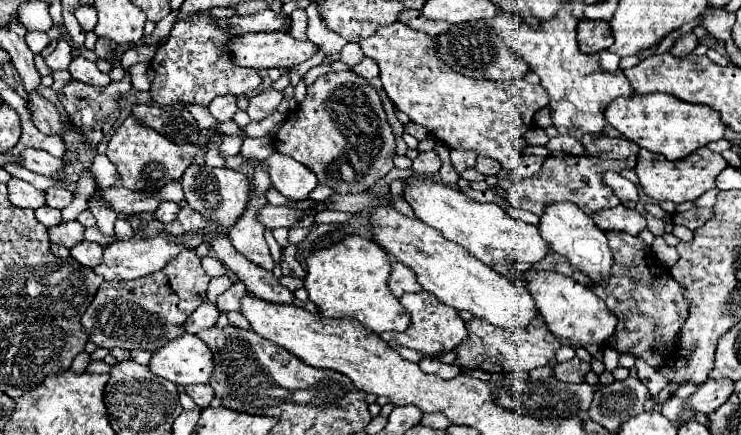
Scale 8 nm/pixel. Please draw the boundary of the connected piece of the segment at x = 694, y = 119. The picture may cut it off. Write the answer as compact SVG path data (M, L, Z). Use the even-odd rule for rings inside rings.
M633 93L631 97L617 97L605 109L605 119L629 141L667 159L683 159L699 147L705 147L711 141L719 141L725 131L719 113L707 109L705 105L689 105L689 101L677 101L677 97L669 97L669 93Z

